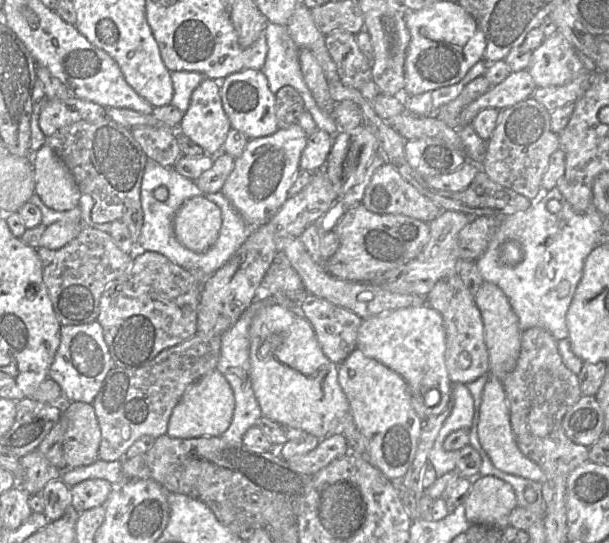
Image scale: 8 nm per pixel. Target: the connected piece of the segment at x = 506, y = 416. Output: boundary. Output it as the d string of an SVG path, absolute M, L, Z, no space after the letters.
M491 376L483 389L477 432L482 448L497 469L543 483L544 473L539 465L526 457L518 448L511 427L509 404L502 382Z

